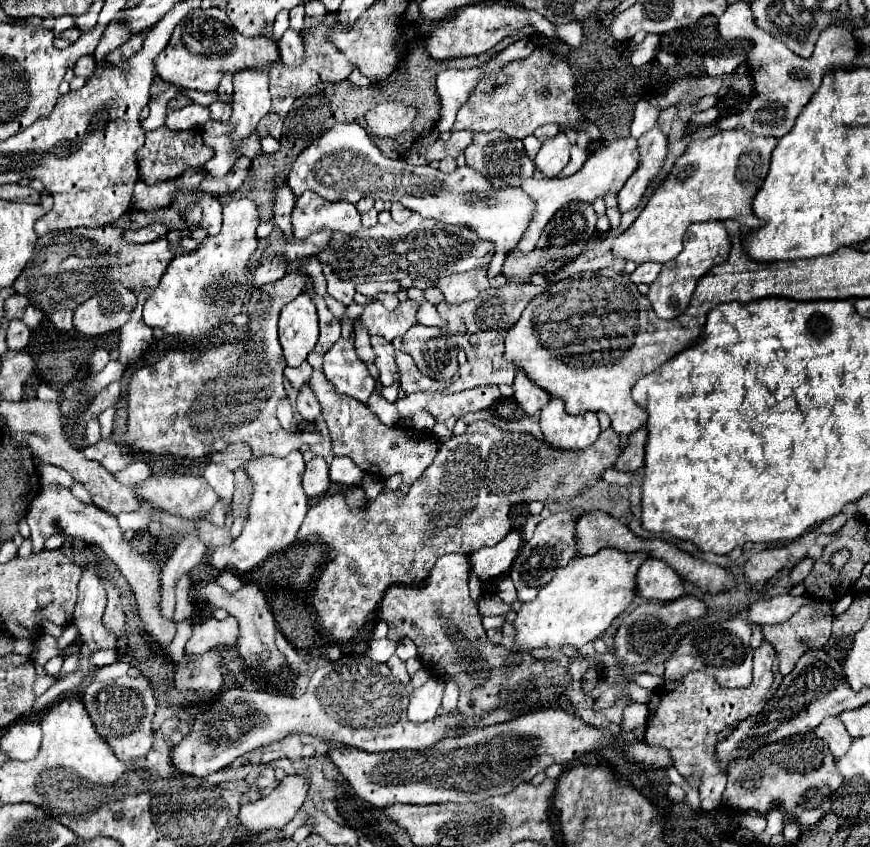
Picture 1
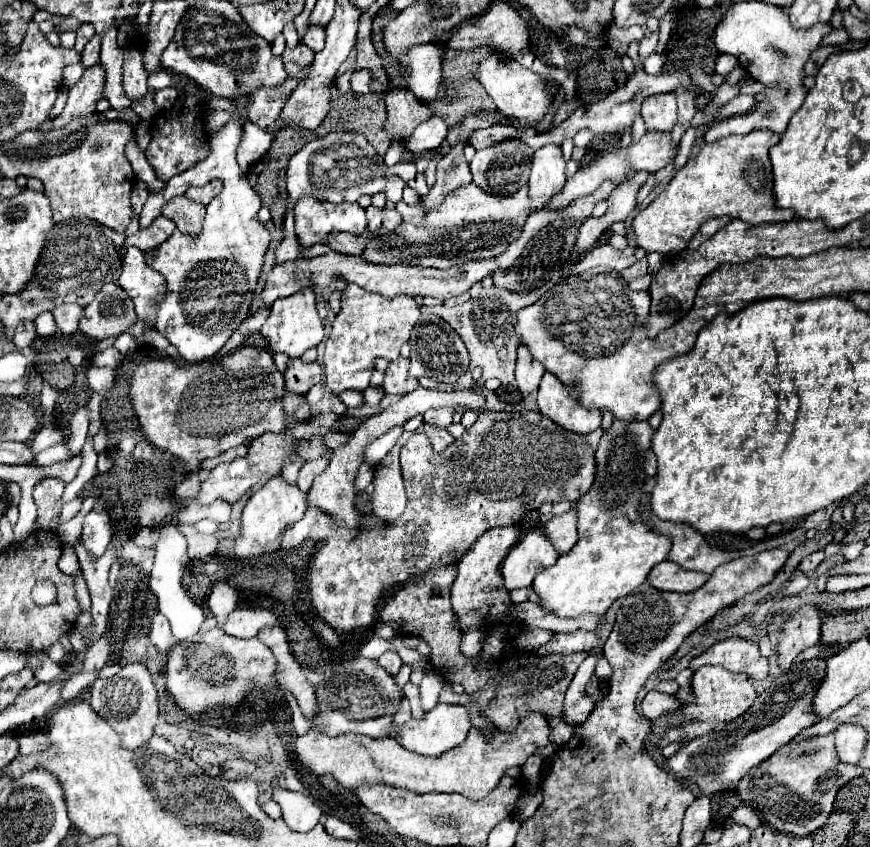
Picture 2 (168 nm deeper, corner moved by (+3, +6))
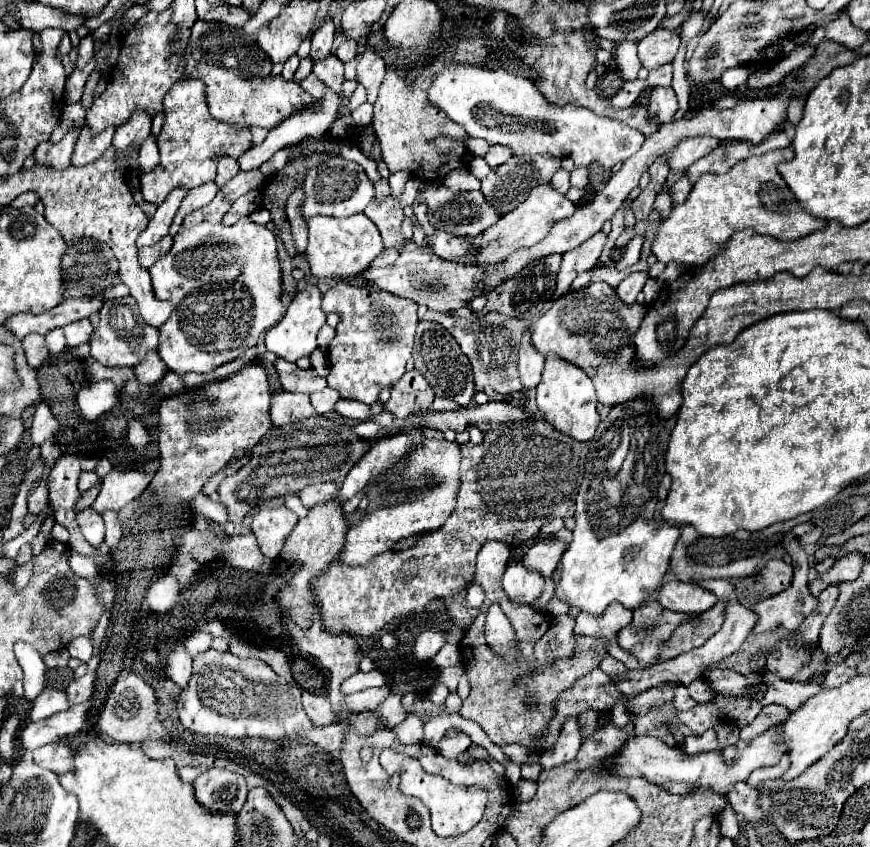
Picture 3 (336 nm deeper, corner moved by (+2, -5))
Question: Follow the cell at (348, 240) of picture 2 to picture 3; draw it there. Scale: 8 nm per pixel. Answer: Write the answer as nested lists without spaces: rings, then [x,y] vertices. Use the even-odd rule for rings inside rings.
[[[407,240],[403,248],[385,248],[383,256],[379,256],[379,260],[375,260],[375,264],[371,264],[367,272],[363,272],[363,278],[395,296],[425,304],[429,310],[451,312],[463,308],[471,300],[471,288],[483,278],[483,268],[439,260],[439,256],[435,256],[429,246],[423,248],[417,246],[413,240]]]

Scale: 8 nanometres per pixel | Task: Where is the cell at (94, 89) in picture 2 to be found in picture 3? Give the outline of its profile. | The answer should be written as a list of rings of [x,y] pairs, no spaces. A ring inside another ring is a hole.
[[[69,128],[59,142],[47,140],[45,144],[39,144],[39,148],[35,148],[37,162],[49,164],[53,168],[67,168],[71,164],[71,156],[73,156],[73,148],[79,138],[79,132],[81,132],[79,128]]]

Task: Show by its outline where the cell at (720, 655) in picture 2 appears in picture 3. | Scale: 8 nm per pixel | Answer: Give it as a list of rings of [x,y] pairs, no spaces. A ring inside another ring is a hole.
[[[763,670],[761,676],[765,678],[767,684],[767,692],[765,692],[765,704],[781,704],[787,710],[797,710],[801,704],[807,702],[807,698],[811,698],[813,694],[819,692],[819,684],[815,682],[797,682],[797,680],[775,680],[775,676],[771,676],[771,672]]]

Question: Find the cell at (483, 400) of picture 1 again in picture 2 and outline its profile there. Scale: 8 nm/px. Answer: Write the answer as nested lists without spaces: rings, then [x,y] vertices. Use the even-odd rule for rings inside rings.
[[[438,409],[438,411],[428,411],[424,417],[424,423],[432,423],[432,425],[447,427],[452,423],[452,413],[454,409]]]

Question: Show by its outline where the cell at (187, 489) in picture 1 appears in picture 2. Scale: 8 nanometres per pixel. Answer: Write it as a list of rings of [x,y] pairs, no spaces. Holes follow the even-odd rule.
[[[306,419],[306,421],[290,423],[282,433],[264,433],[262,437],[252,441],[246,457],[234,459],[230,463],[222,463],[210,471],[210,477],[200,487],[198,501],[200,503],[212,503],[220,497],[228,503],[236,503],[248,489],[252,489],[256,485],[264,485],[272,477],[280,475],[286,461],[296,461],[296,459],[308,461],[308,459],[318,459],[322,455],[330,455],[330,449],[324,443],[324,435],[330,431],[334,431],[334,429],[332,427],[312,429],[310,419]]]

